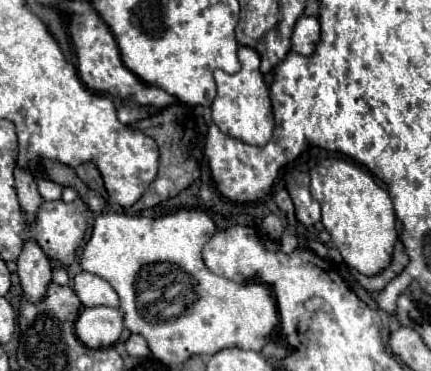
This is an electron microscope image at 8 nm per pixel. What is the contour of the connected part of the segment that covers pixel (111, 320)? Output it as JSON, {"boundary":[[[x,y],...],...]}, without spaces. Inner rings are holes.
{"boundary":[[[85,308],[75,322],[77,338],[89,348],[107,348],[119,340],[121,332],[123,314],[119,312],[119,308]]]}

